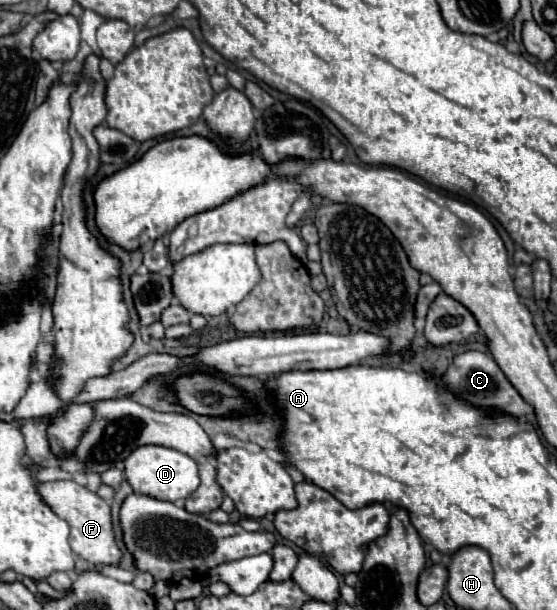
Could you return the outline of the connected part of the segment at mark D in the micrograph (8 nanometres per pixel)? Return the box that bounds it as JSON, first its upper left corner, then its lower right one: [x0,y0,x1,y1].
[124,446,200,502]

